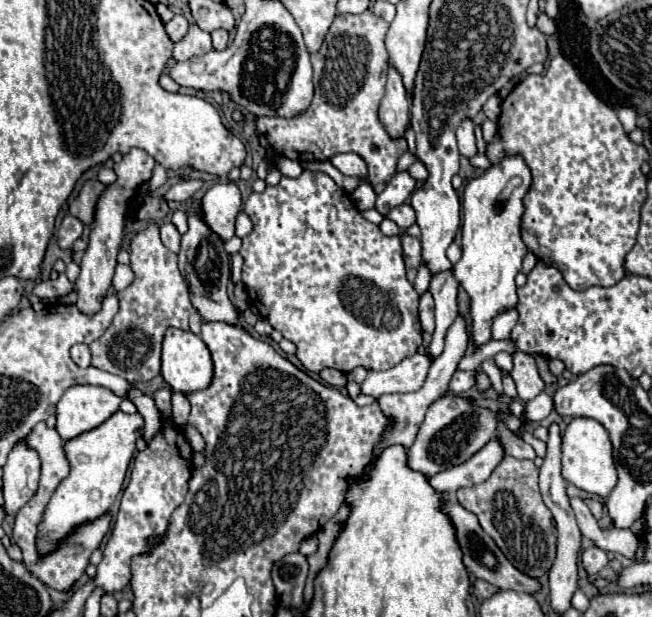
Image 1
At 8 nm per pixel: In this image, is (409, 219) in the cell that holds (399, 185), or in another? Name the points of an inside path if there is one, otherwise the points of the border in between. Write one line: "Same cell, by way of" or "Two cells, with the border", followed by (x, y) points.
Two cells, with the border (384, 216), (387, 215), (387, 213), (389, 213), (389, 211), (391, 211), (393, 207), (397, 207), (397, 205), (402, 205), (404, 202), (409, 201)

